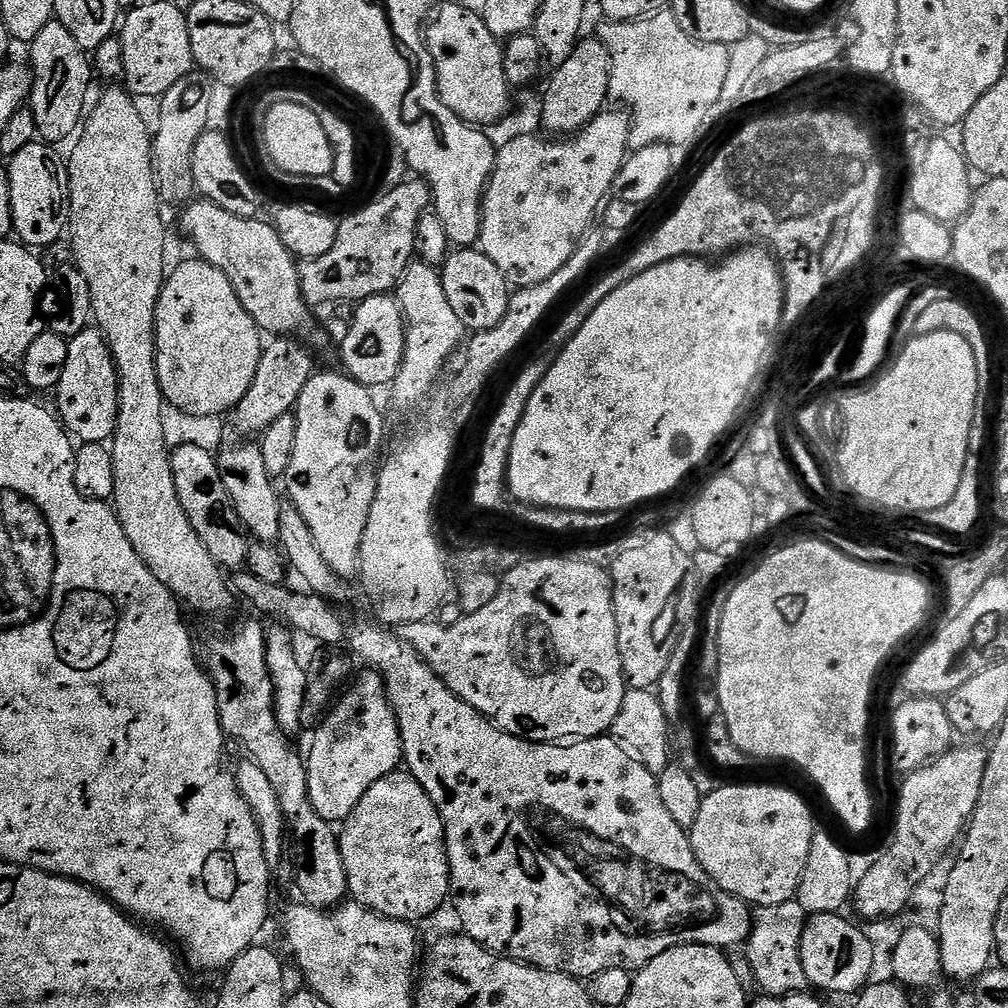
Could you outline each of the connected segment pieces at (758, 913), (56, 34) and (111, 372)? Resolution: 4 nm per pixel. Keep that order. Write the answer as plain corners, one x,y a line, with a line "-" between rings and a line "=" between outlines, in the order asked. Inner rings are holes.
796,900
774,906
760,906
752,913
752,932
748,935
748,968
759,990
766,996
795,996
809,987
806,970
802,970
802,934
808,925
809,912
=
53,18
49,24
42,26
38,38
30,42
32,48
32,94
30,107
34,114
36,131
41,141
49,145
59,145
59,140
67,136
75,137
86,116
84,95
94,79
94,68
90,56
85,49
74,42
70,30
62,26
59,20
=
95,326
83,328
68,340
66,370
54,390
59,419
77,441
104,444
116,435
116,419
120,410
120,379
112,351

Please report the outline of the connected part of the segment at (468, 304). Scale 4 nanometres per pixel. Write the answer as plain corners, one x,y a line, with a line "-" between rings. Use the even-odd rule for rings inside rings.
472,246
453,249
441,265
440,273
447,301
467,331
485,332
502,322
512,292
505,276
488,255

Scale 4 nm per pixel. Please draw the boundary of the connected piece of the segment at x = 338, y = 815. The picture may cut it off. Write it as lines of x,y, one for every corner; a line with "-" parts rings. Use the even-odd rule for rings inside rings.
364,670
358,676
343,689
342,695
319,721
320,729
313,734
312,745
306,751
310,802
322,818
333,822
347,820
362,794
366,794
374,782
397,771
404,758
396,711
388,700
384,679
375,670

